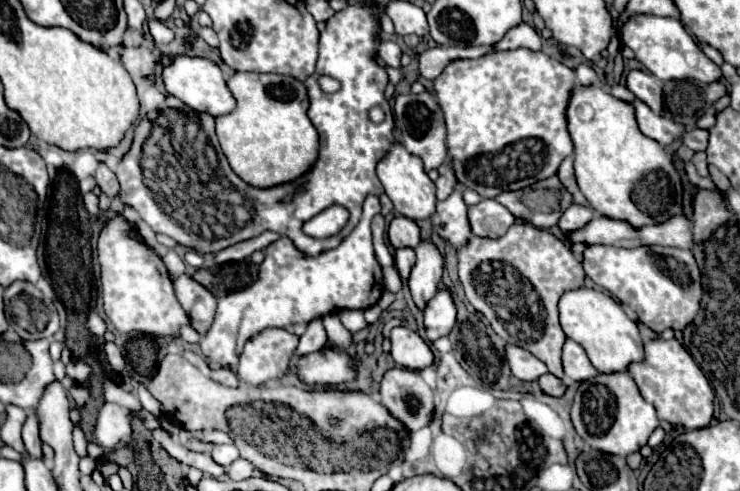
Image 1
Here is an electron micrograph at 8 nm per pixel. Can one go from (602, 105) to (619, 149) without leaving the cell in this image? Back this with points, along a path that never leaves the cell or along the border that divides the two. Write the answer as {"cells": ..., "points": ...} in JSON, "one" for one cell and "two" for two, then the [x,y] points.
{"cells":"one","points":[[608,115]]}

